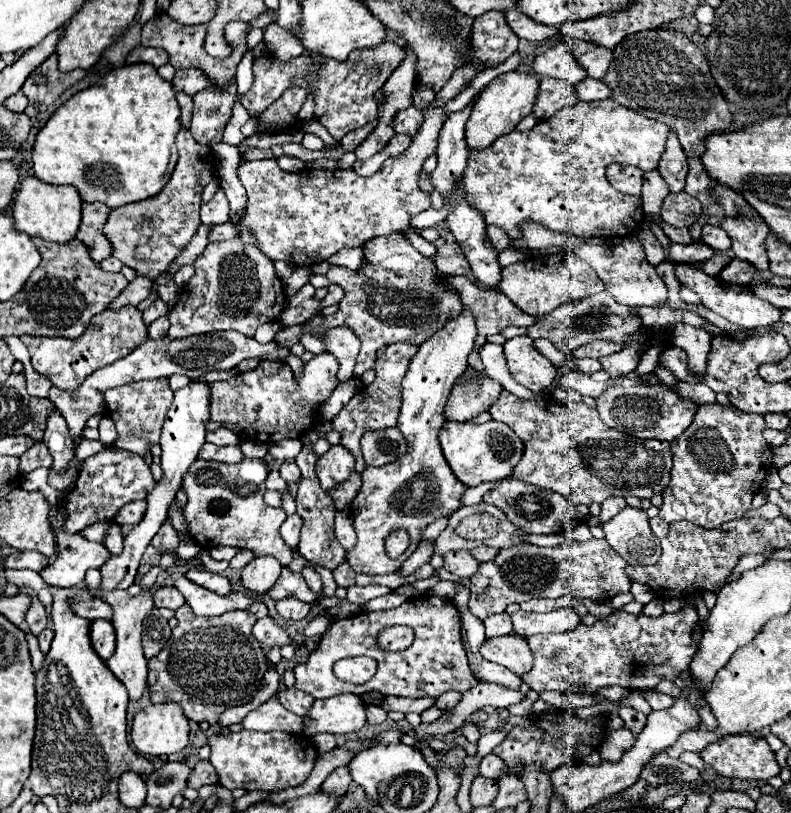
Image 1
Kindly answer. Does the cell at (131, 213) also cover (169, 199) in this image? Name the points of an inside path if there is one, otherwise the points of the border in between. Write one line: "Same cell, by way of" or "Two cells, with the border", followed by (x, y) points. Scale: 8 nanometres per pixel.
Same cell, by way of (150, 205)

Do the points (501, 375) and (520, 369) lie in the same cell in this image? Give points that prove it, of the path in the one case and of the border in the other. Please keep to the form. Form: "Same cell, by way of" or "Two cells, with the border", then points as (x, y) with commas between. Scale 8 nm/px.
Two cells, with the border (503, 346), (510, 374), (518, 384), (522, 384), (522, 386), (536, 392), (550, 390)

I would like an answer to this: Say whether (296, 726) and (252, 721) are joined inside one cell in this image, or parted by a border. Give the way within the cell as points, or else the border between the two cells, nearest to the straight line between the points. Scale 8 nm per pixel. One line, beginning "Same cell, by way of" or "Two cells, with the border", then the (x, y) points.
Same cell, by way of (274, 722)

